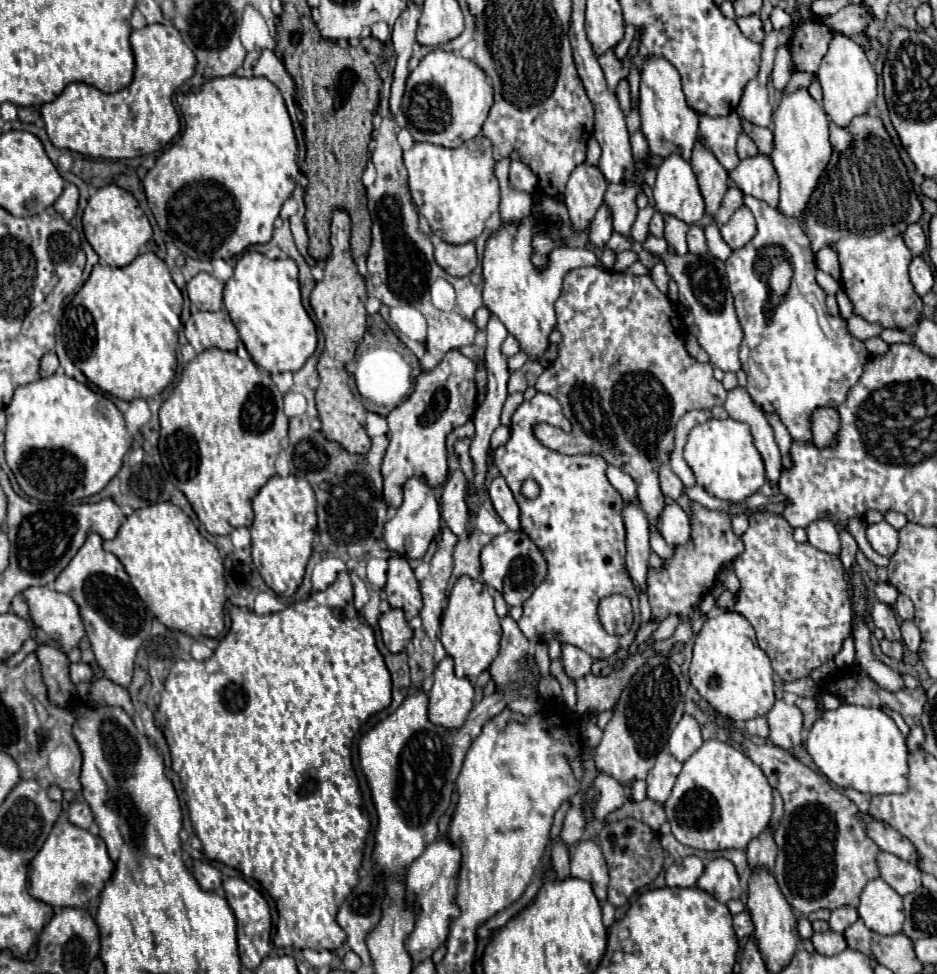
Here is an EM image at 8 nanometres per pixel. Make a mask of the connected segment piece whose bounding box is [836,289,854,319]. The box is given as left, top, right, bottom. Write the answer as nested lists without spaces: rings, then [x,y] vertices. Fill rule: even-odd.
[[[842,289],[836,293],[836,299],[838,299],[838,305],[840,305],[840,315],[842,315],[844,319],[850,319],[850,317],[854,315],[854,311],[852,311],[852,301],[846,297],[846,293],[844,293]]]

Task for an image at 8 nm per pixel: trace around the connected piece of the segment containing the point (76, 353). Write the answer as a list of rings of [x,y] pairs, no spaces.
[[[148,251],[138,255],[126,267],[94,265],[88,281],[64,307],[62,341],[72,363],[88,377],[90,383],[94,383],[102,391],[124,401],[138,397],[150,399],[152,395],[162,393],[174,379],[178,331],[182,325],[180,311],[182,293],[174,285],[168,273],[168,265],[152,251]]]

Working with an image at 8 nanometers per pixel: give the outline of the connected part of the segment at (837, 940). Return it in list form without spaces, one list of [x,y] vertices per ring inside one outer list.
[[[828,929],[826,933],[814,933],[810,937],[810,941],[814,943],[814,949],[822,955],[836,955],[840,951],[844,951],[848,945],[846,945],[846,939],[842,933],[836,933],[832,929]]]

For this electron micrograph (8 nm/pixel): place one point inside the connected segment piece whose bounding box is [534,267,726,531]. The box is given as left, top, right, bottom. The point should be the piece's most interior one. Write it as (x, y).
(623, 375)

